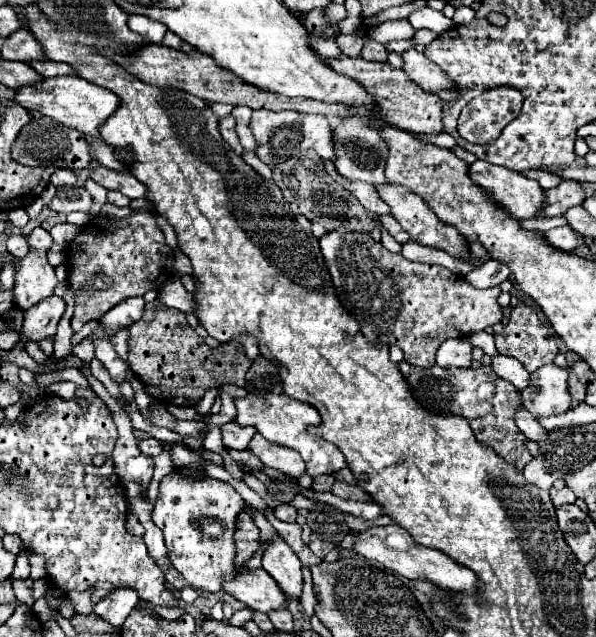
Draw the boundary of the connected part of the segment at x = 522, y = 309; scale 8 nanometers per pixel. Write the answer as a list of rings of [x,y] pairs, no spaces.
[[[519,303],[517,307],[513,307],[509,315],[509,323],[503,327],[501,333],[495,333],[493,337],[495,337],[495,347],[499,349],[499,353],[515,357],[530,374],[539,367],[554,362],[555,355],[559,351],[555,331],[547,323],[547,319],[535,307],[527,303]]]

